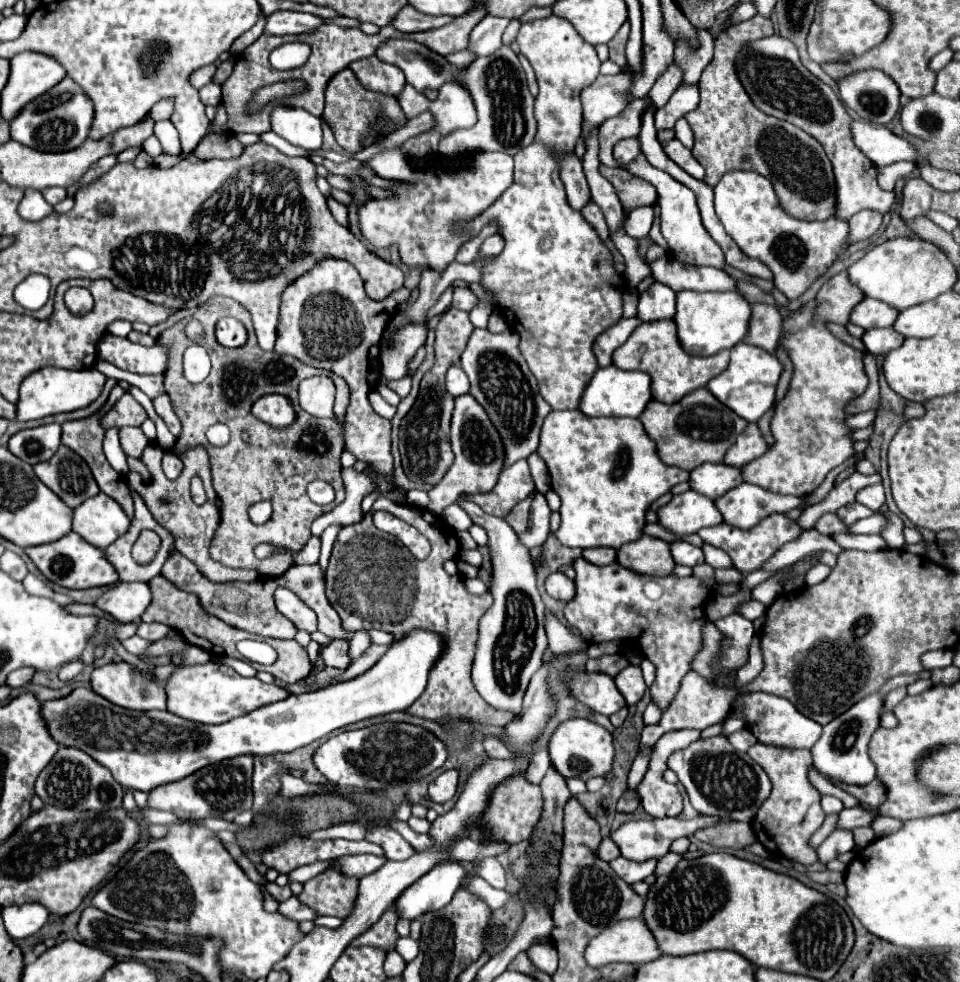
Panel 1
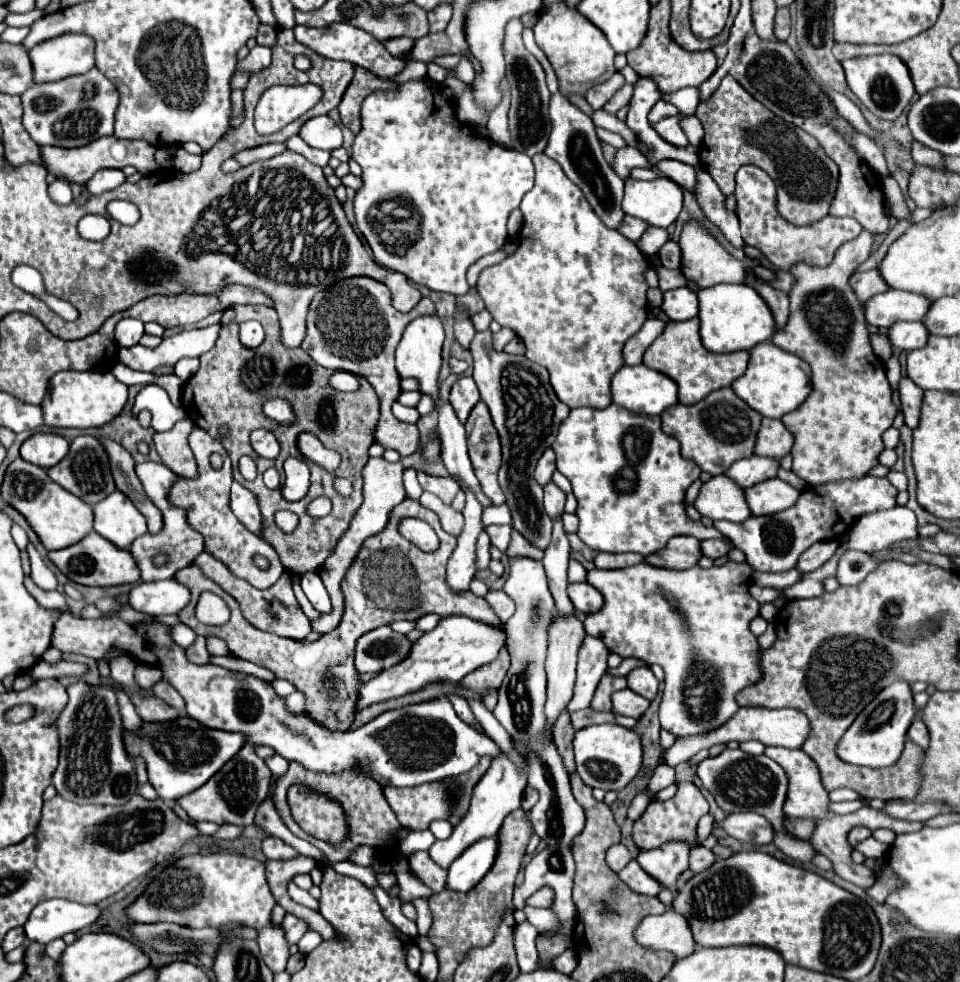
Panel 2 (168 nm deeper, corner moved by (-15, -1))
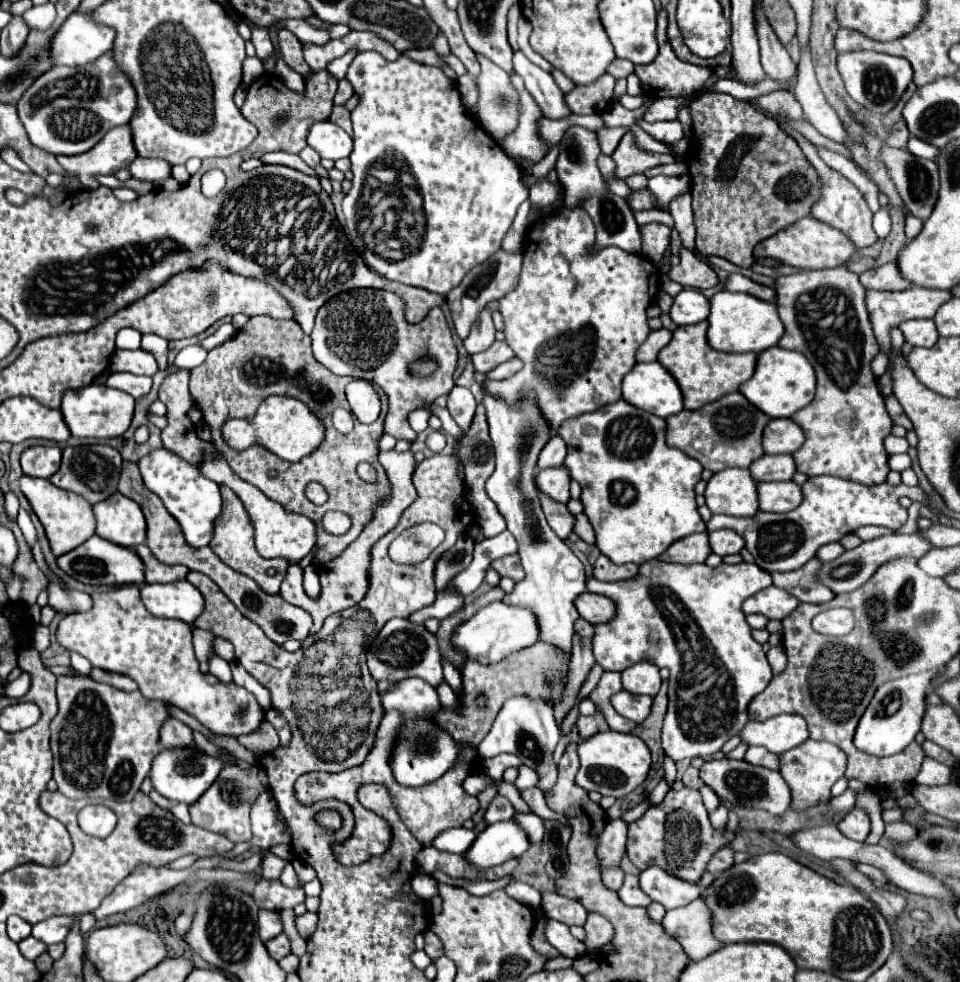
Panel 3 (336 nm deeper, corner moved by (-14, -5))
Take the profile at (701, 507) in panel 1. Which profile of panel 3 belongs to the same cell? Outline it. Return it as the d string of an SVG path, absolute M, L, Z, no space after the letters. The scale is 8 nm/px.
M726 469L714 473L706 485L706 505L712 513L732 517L754 517L758 511L756 481L748 469Z

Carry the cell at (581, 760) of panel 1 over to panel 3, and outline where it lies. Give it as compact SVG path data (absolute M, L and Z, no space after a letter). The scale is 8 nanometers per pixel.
M606 731L596 733L578 743L578 757L580 757L580 771L576 781L586 791L598 791L602 795L624 797L634 791L650 771L650 751L646 743L632 735L632 733L618 733Z

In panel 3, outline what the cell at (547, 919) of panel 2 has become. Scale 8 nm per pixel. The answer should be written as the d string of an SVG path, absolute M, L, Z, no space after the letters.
M548 919L546 921L546 927L544 927L544 935L546 935L546 941L550 945L554 945L564 957L570 957L570 959L578 959L580 955L584 955L586 947L582 941L574 939L570 935L570 927L566 923L560 923L560 921L554 921L554 919Z

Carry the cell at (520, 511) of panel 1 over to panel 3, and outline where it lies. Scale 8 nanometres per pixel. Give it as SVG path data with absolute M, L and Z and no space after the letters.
M518 553L508 555L508 557L500 559L500 561L494 561L492 567L494 567L502 577L510 577L510 579L514 579L514 581L522 581L522 579L524 579L524 569L522 569L522 565L520 565Z

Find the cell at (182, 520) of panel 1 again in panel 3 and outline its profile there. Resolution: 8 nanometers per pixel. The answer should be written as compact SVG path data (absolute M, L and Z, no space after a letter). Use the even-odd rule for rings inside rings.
M220 485L220 495L222 495L222 511L220 515L216 517L214 521L214 537L210 541L210 549L228 565L228 567L234 567L236 571L248 575L250 579L254 579L266 593L278 593L280 589L280 583L286 575L286 569L288 569L288 561L282 561L282 559L264 559L256 547L254 547L254 533L252 533L252 523L250 523L250 517L248 513L244 511L242 503L238 501L238 497L232 493L230 487L226 485ZM268 569L276 569L276 575L268 577Z

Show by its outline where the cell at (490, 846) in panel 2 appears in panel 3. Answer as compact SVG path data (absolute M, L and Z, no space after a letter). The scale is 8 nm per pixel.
M510 819L486 827L470 849L464 853L466 861L476 871L486 871L502 865L512 857L520 857L530 847L526 833Z

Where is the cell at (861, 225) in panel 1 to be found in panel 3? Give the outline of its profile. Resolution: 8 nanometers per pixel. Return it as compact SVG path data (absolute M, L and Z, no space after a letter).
M838 265L832 269L812 271L800 269L792 275L784 275L776 279L776 293L778 297L778 313L786 327L786 333L778 341L782 349L792 349L802 353L814 367L818 377L816 397L806 409L800 409L790 417L798 423L806 435L804 445L792 455L796 469L808 477L814 475L838 475L842 479L858 481L864 485L876 485L878 481L886 481L888 467L888 453L884 451L884 437L890 435L892 419L884 407L884 397L878 389L878 381L870 369L870 361L880 351L880 345L872 333L872 323L868 319L864 295L858 281L858 273L850 271L846 265Z

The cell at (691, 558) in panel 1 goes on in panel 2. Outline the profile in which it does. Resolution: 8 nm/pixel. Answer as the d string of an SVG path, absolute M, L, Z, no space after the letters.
M709 539L709 541L701 541L701 549L703 549L703 555L717 559L727 555L733 549L733 545L727 543L725 539Z

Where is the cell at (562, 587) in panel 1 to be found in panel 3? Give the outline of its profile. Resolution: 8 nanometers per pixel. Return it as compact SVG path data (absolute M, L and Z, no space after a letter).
M590 591L580 593L580 595L576 597L574 605L576 605L580 617L586 619L586 621L592 623L592 625L606 623L606 621L610 621L610 619L614 617L614 613L616 613L616 607L614 607L614 603L612 603L608 597L604 597L604 595L594 595L594 593L590 593Z

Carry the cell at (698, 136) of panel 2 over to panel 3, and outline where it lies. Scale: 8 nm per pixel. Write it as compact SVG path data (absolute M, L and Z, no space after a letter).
M644 119L638 121L638 125L642 125L642 129L646 133L650 133L654 139L658 141L666 141L666 143L676 143L684 137L682 125L678 121L660 121L660 123L646 123Z

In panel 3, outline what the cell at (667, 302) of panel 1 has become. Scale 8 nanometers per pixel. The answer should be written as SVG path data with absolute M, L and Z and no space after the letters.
M682 289L670 307L670 317L676 325L694 325L708 317L710 303L708 299L694 289Z

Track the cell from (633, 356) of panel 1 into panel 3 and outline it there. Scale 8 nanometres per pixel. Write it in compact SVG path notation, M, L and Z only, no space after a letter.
M696 323L678 327L672 341L658 353L658 361L672 373L684 395L684 409L700 409L732 391L736 391L752 373L756 365L756 353L720 353L706 341L708 323Z

